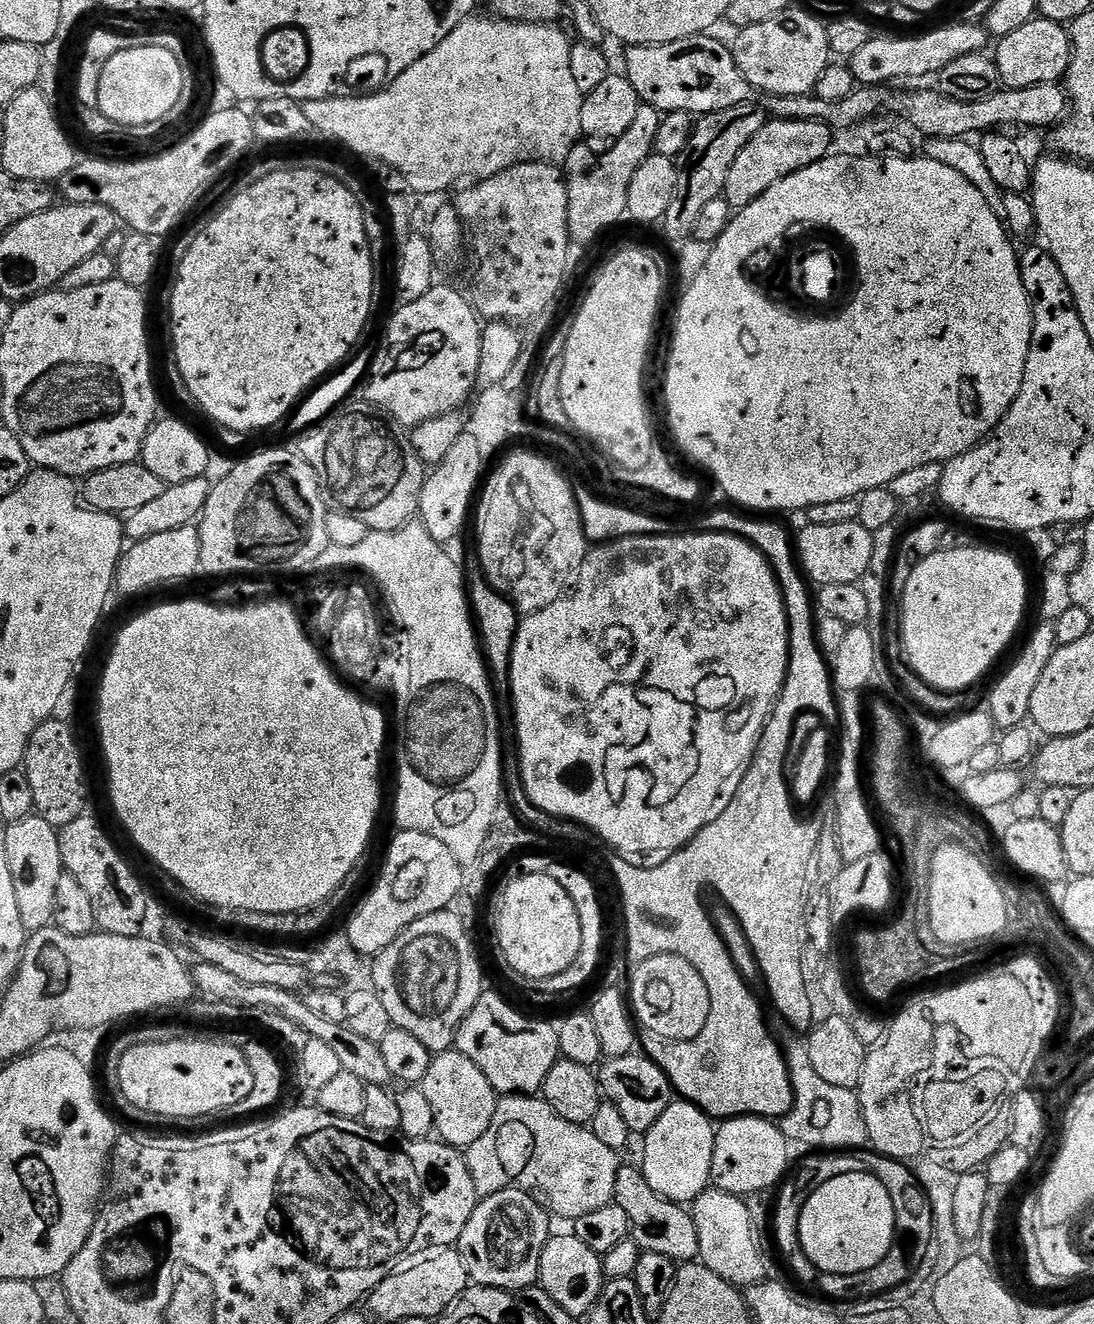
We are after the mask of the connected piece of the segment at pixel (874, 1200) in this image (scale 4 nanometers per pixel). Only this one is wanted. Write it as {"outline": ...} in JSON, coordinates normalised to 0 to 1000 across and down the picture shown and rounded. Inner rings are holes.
{"outline":[[[787,885],[773,886],[755,893],[736,909],[731,920],[731,942],[734,948],[750,961],[758,964],[780,964],[803,956],[813,951],[815,936],[821,934],[818,920],[820,909],[815,906],[813,897],[803,889]]]}

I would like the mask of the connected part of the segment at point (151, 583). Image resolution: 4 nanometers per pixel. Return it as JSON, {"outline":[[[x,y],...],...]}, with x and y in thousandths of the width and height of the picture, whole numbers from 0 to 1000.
{"outline":[[[178,398],[152,400],[152,403],[141,403],[141,406],[123,409],[110,421],[110,427],[106,430],[107,448],[113,450],[124,450],[134,444],[143,444],[145,441],[154,441],[156,438],[172,438],[183,432],[183,403]]]}

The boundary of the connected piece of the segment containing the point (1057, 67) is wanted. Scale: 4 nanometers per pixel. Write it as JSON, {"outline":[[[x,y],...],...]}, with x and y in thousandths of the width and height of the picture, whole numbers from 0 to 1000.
{"outline":[[[948,14],[927,23],[927,26],[913,28],[909,39],[914,62],[918,66],[937,66],[972,61],[980,46],[980,28],[973,19]]]}

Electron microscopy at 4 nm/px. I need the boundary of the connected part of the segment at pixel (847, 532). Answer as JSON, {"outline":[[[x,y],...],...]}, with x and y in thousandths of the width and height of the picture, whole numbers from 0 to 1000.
{"outline":[[[766,394],[766,397],[734,397],[731,406],[727,406],[726,414],[729,418],[729,426],[734,434],[743,442],[761,441],[762,440],[789,439],[799,418],[798,403],[793,402],[784,394]]]}

